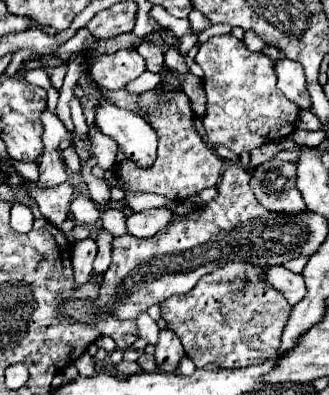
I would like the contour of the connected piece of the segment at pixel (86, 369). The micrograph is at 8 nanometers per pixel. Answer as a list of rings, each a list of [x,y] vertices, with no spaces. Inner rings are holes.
[[[83,353],[83,355],[75,361],[75,365],[77,365],[77,369],[79,369],[79,373],[81,373],[83,377],[93,377],[93,375],[95,375],[95,361],[93,361],[93,357],[91,357],[89,353]]]

